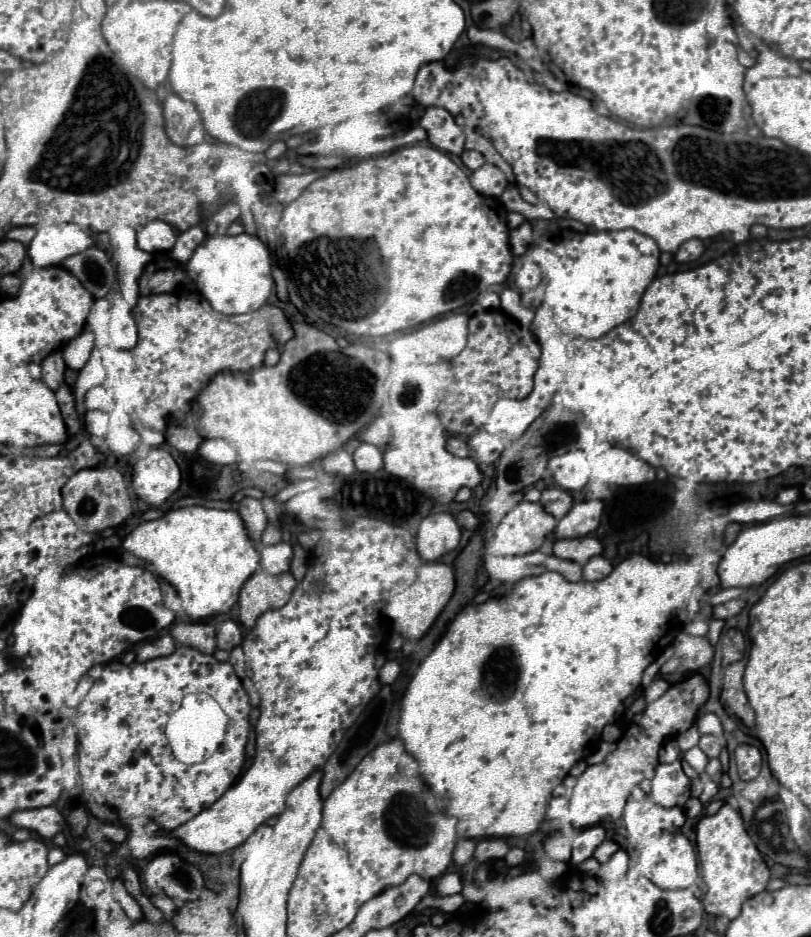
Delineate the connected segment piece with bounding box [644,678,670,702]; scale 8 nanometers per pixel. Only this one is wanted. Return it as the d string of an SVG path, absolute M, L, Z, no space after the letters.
M660 678L660 680L654 680L652 686L648 688L644 700L646 700L646 702L652 702L652 700L656 700L660 694L664 694L668 688L670 688L670 682L662 682L662 678Z

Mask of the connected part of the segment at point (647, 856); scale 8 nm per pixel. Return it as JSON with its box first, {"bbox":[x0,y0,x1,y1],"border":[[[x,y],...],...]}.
{"bbox":[636,832,698,890],"border":[[[666,832],[662,836],[652,838],[648,846],[640,852],[636,868],[642,876],[646,876],[650,882],[654,882],[662,890],[682,890],[682,888],[692,886],[694,880],[698,878],[696,850],[688,842],[688,838],[682,836],[680,832]]]}

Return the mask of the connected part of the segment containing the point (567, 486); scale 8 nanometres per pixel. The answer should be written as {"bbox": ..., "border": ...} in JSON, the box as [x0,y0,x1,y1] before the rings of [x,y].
{"bbox":[548,450,590,490],"border":[[[572,450],[550,458],[548,470],[552,472],[554,482],[564,490],[582,490],[590,478],[590,468],[582,450]]]}

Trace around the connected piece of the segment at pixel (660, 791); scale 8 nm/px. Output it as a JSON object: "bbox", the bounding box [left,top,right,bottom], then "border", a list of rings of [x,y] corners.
{"bbox":[652,760,690,808],"border":[[[680,760],[658,764],[652,782],[652,800],[664,808],[684,806],[690,798],[690,778],[684,774]]]}

